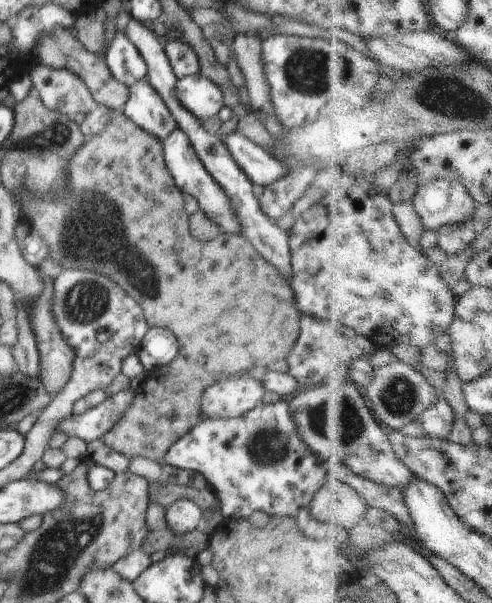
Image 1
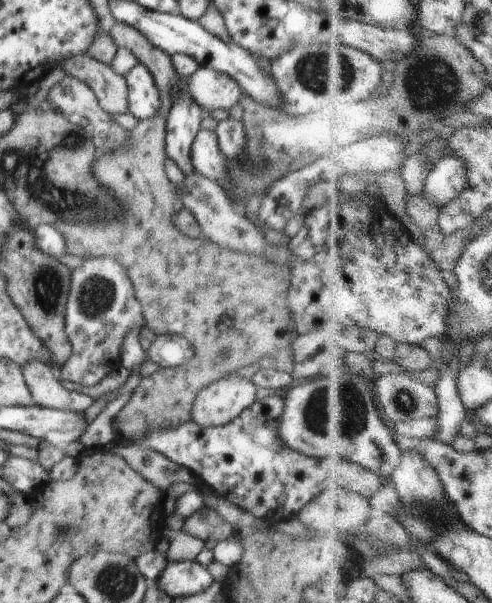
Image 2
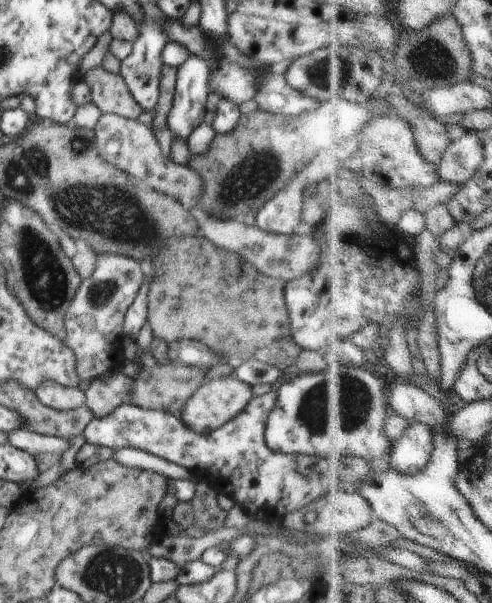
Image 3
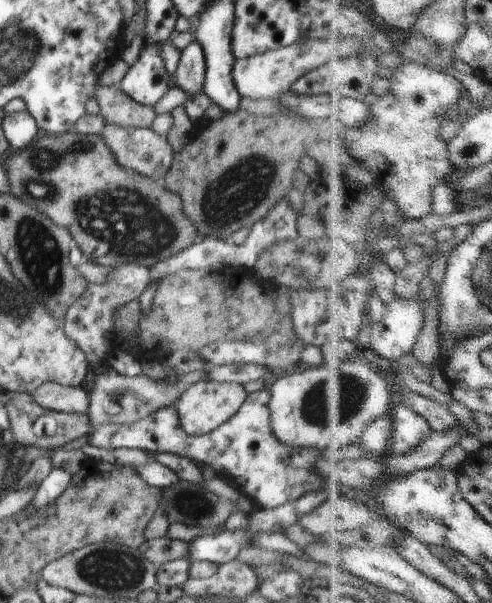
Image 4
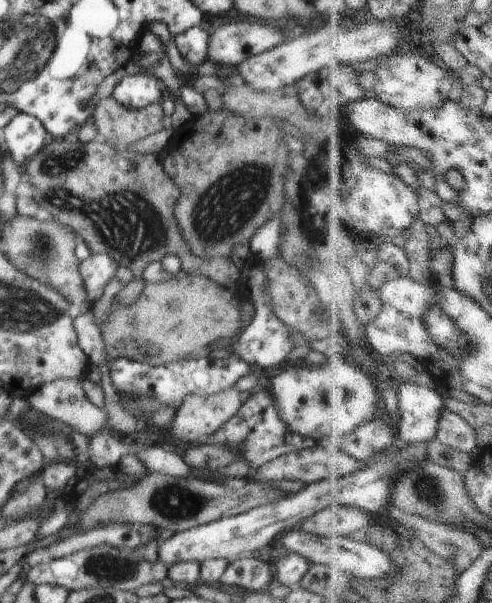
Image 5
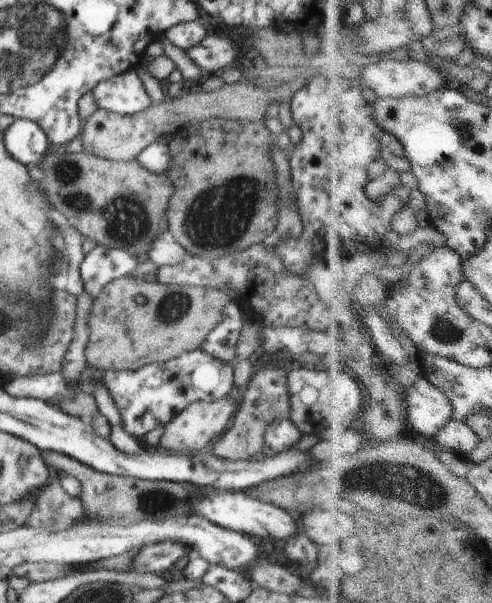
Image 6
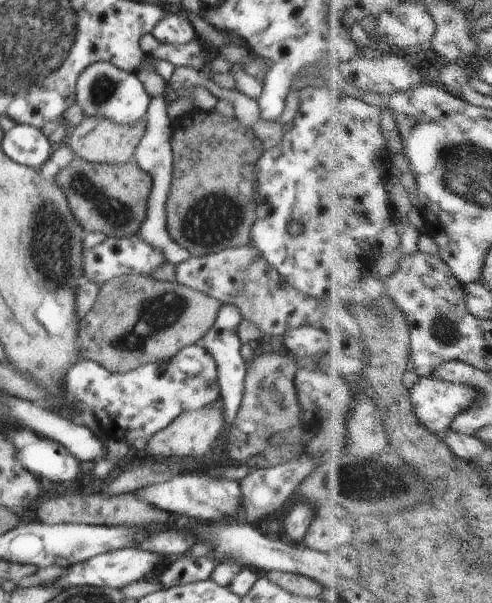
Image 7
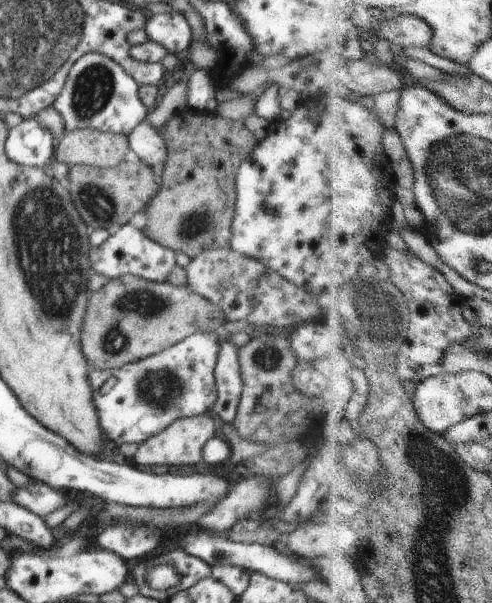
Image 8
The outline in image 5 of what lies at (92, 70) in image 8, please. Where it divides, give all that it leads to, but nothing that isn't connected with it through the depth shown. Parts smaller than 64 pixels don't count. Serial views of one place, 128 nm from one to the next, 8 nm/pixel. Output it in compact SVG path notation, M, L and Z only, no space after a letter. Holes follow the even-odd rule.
M149 72L124 76L116 85L112 98L126 108L142 108L161 103L166 96L162 80Z

